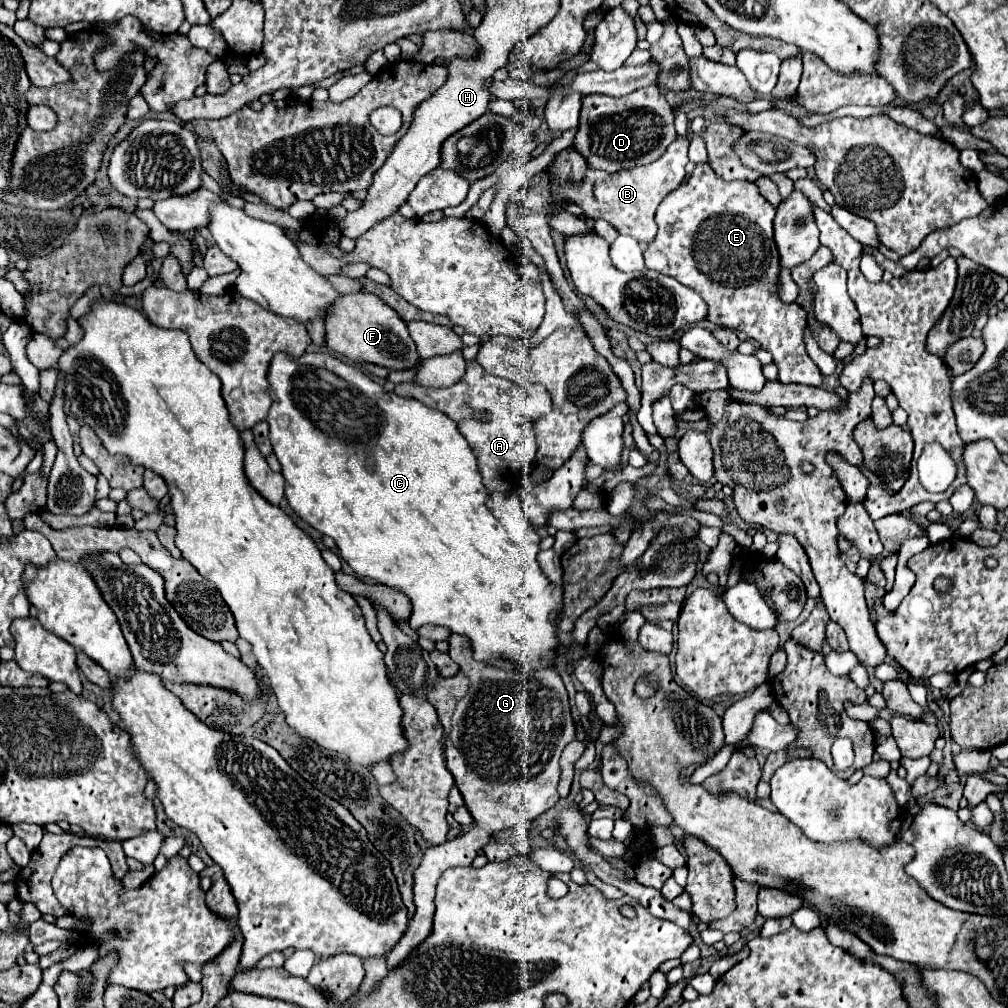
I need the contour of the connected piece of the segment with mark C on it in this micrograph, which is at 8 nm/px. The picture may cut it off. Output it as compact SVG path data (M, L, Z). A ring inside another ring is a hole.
M276 353L276 357L270 363L268 385L270 385L268 395L272 397L272 407L270 407L266 421L270 425L270 443L272 443L274 455L278 457L278 461L282 465L282 475L284 475L284 483L286 483L284 485L286 499L288 499L290 507L306 523L310 523L314 529L318 529L324 535L330 535L336 541L340 557L350 565L350 569L356 575L374 579L388 587L398 585L400 589L404 589L404 593L412 599L412 617L410 617L408 625L414 631L420 629L422 625L444 625L452 633L466 635L472 641L474 659L478 659L478 661L484 661L490 657L504 657L504 659L514 659L520 665L528 665L530 669L538 669L542 665L552 665L554 649L558 645L556 617L562 609L562 591L558 587L554 587L538 567L536 555L538 555L540 547L538 547L539 543L535 542L538 533L534 529L537 527L534 527L534 523L524 513L524 495L528 493L528 489L532 485L540 485L540 483L534 484L531 480L530 485L522 486L521 484L518 489L512 489L512 491L486 493L486 489L480 481L480 467L476 465L476 455L472 453L472 449L468 449L468 441L464 441L464 437L460 437L460 431L456 429L456 423L450 417L446 417L444 413L440 413L436 409L428 409L424 403L420 403L416 399L408 399L408 397L402 399L396 393L384 391L384 387L380 383L372 381L360 369L356 369L348 363L342 363L334 355L304 353L302 357L296 359L296 357L288 357L288 353ZM316 371L328 371L328 381L322 379Z

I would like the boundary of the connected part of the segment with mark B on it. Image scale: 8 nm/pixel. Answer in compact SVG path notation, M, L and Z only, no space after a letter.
M676 137L676 141L670 143L670 147L664 151L664 155L648 165L638 165L632 169L624 169L618 173L604 173L596 169L588 169L586 177L582 179L580 185L574 185L572 181L566 183L550 183L548 185L548 195L572 201L574 205L582 207L586 219L596 221L596 219L606 219L616 227L618 233L632 235L640 249L645 250L646 245L650 245L656 237L656 221L654 213L656 207L662 203L662 199L680 187L684 175L686 175L686 163L688 163L688 137Z

